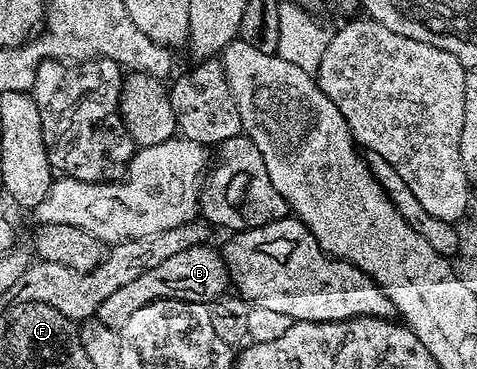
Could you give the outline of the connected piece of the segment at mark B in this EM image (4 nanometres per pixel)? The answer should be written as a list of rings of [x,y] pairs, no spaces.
[[[205,244],[186,248],[184,251],[177,253],[176,256],[171,256],[161,261],[156,267],[147,268],[144,272],[140,273],[140,276],[137,276],[136,280],[129,281],[128,284],[113,292],[112,296],[108,296],[100,304],[96,318],[105,325],[120,328],[125,324],[126,318],[132,316],[132,312],[136,312],[136,308],[144,308],[148,304],[159,302],[165,298],[175,298],[185,302],[205,302],[207,304],[213,302],[220,295],[227,293],[231,280],[230,269],[226,266],[225,257],[219,251],[217,254],[211,246],[210,244]]]

